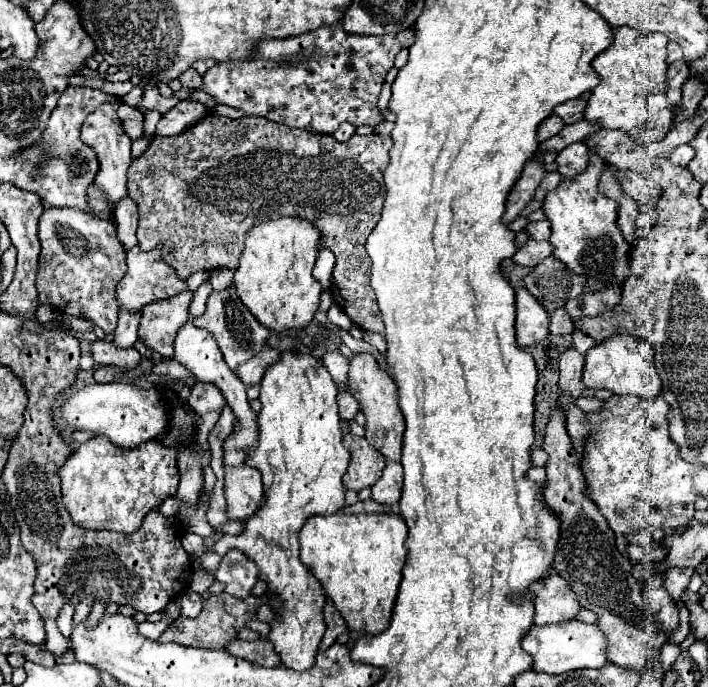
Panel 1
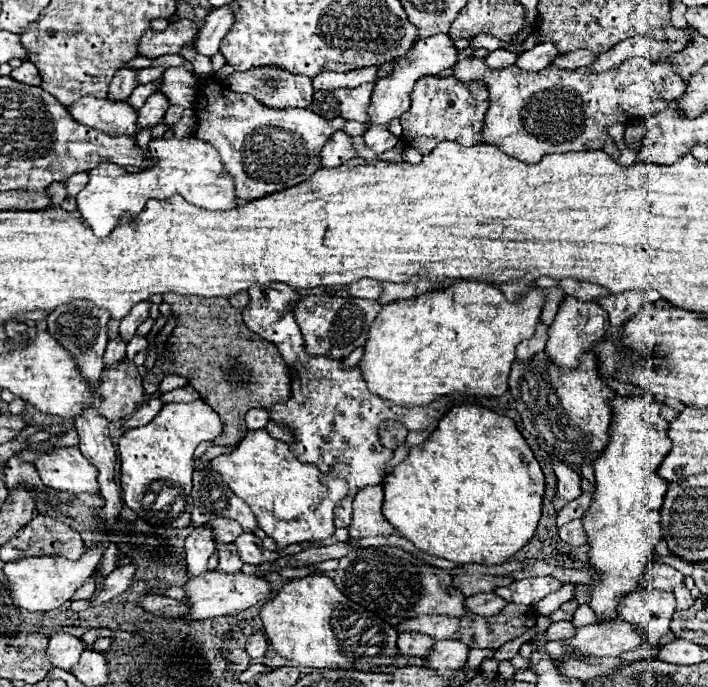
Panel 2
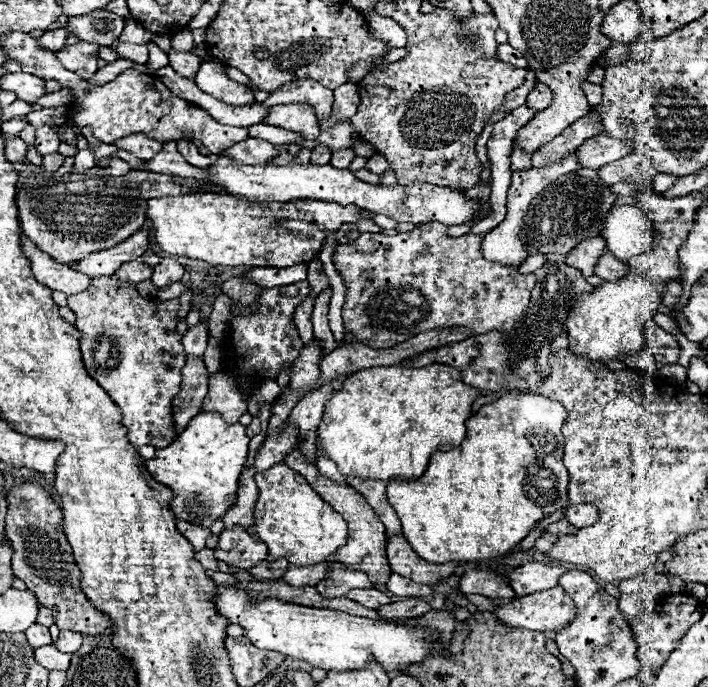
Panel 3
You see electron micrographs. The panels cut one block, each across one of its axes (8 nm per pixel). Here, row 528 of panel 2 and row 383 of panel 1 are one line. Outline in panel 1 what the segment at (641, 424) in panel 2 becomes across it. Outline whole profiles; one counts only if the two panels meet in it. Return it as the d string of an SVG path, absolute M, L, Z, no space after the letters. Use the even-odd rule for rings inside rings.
M614 334L604 342L598 342L586 352L584 366L584 384L588 388L608 388L614 394L632 394L642 396L644 400L652 400L660 394L660 378L654 366L654 350L646 340Z

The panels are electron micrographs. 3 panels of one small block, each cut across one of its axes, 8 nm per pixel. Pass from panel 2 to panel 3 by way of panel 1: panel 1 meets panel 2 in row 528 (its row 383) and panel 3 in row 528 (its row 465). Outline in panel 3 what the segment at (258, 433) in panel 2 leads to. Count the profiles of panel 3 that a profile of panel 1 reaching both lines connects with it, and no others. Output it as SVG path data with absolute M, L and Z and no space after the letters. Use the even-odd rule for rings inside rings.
M274 464L270 470L256 474L256 486L260 494L254 506L254 526L250 526L248 532L256 534L268 546L266 560L286 558L294 566L320 564L320 562L326 562L346 542L346 536L348 536L346 520L330 504L326 504L320 498L320 494L306 482L306 478L300 476L296 470L288 468L286 464Z

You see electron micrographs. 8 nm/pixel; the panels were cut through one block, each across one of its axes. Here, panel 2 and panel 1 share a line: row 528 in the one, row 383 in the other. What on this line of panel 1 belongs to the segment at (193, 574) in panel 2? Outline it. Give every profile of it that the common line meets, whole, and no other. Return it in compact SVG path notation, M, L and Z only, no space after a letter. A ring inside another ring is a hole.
M194 382L194 386L190 388L190 396L188 396L188 404L190 408L202 416L208 414L210 410L222 410L226 406L220 390L214 384L208 382Z

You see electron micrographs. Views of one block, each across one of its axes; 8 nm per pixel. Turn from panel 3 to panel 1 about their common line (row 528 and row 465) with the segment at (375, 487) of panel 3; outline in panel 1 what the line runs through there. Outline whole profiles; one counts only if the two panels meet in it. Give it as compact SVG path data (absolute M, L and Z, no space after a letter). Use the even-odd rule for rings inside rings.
M386 462L382 478L372 486L372 500L380 504L396 504L402 496L402 464L400 462Z

